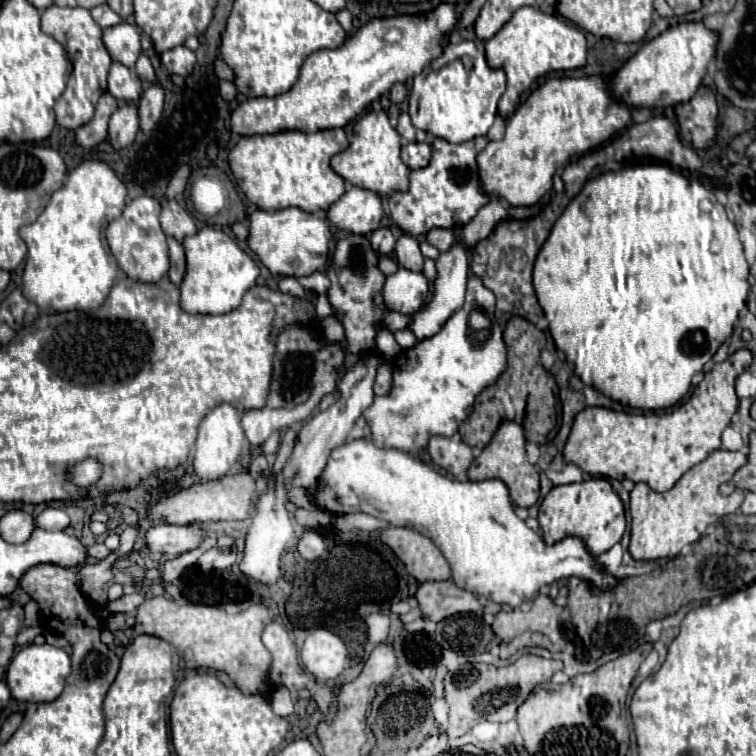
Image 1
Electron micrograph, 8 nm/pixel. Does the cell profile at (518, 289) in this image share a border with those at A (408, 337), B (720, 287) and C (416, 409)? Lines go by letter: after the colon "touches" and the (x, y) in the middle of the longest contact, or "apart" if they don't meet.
A: apart
B: touches (537, 255)
C: touches (492, 293)

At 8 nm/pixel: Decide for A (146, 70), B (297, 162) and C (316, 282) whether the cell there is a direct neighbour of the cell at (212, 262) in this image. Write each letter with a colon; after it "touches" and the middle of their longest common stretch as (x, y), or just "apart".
A: apart
B: apart
C: apart

